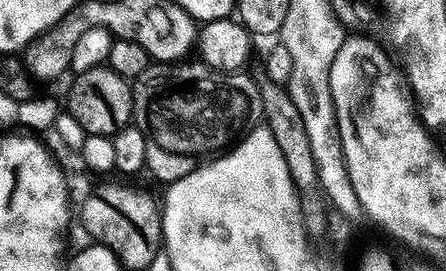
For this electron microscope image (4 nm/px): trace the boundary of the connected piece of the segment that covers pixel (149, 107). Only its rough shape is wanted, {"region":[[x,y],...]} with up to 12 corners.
{"region":[[152,63],[131,87],[162,183],[261,123],[247,71]]}

